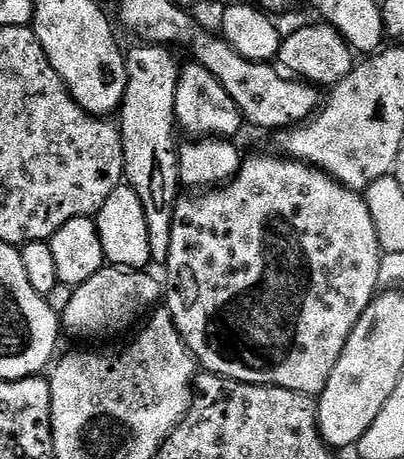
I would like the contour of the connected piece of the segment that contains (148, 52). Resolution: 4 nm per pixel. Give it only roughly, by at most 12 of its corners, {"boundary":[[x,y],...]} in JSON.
{"boundary":[[170,47],[126,53],[123,174],[152,261],[169,258],[181,195]]}

